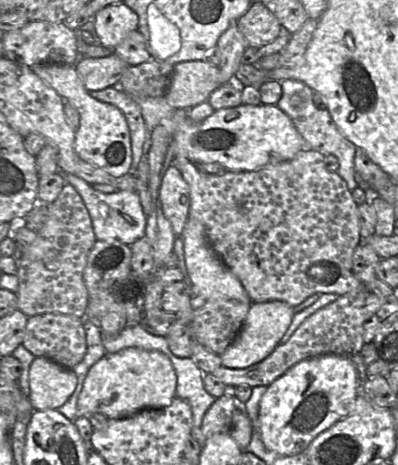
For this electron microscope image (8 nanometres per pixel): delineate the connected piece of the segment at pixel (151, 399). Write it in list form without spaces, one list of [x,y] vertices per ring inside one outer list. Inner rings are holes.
[[[129,347],[106,353],[88,371],[77,402],[78,417],[101,413],[121,419],[142,410],[169,406],[176,397],[177,375],[168,356],[157,350]]]

